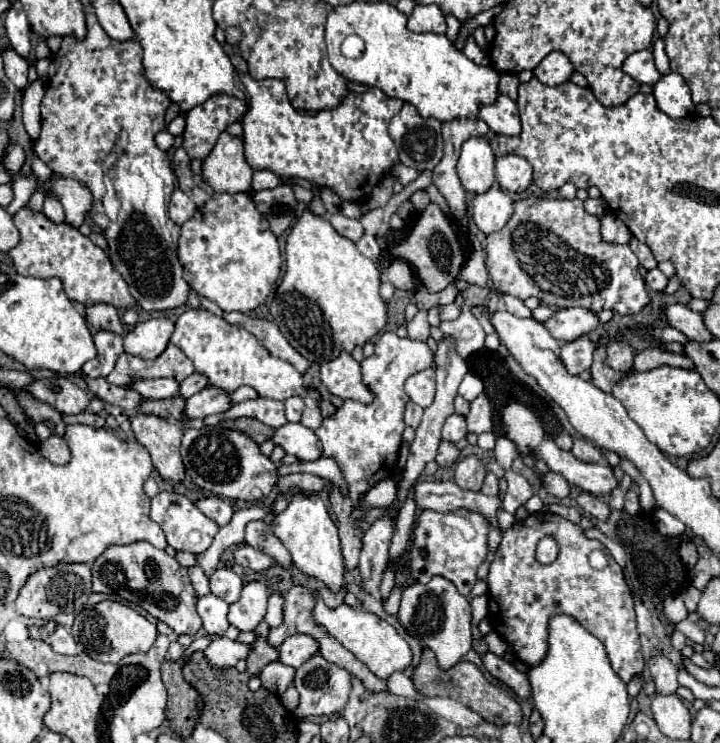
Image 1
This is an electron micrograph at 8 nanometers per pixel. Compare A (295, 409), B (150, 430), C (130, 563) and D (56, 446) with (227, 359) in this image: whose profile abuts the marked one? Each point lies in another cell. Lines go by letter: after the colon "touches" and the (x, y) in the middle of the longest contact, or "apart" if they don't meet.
A: touches (293, 396)
B: apart
C: apart
D: apart

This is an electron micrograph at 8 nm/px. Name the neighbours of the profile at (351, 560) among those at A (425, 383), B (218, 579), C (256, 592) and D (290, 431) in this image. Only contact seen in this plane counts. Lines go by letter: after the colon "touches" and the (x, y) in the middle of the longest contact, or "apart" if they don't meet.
A: touches (410, 376)
B: apart
C: apart
D: touches (320, 441)

